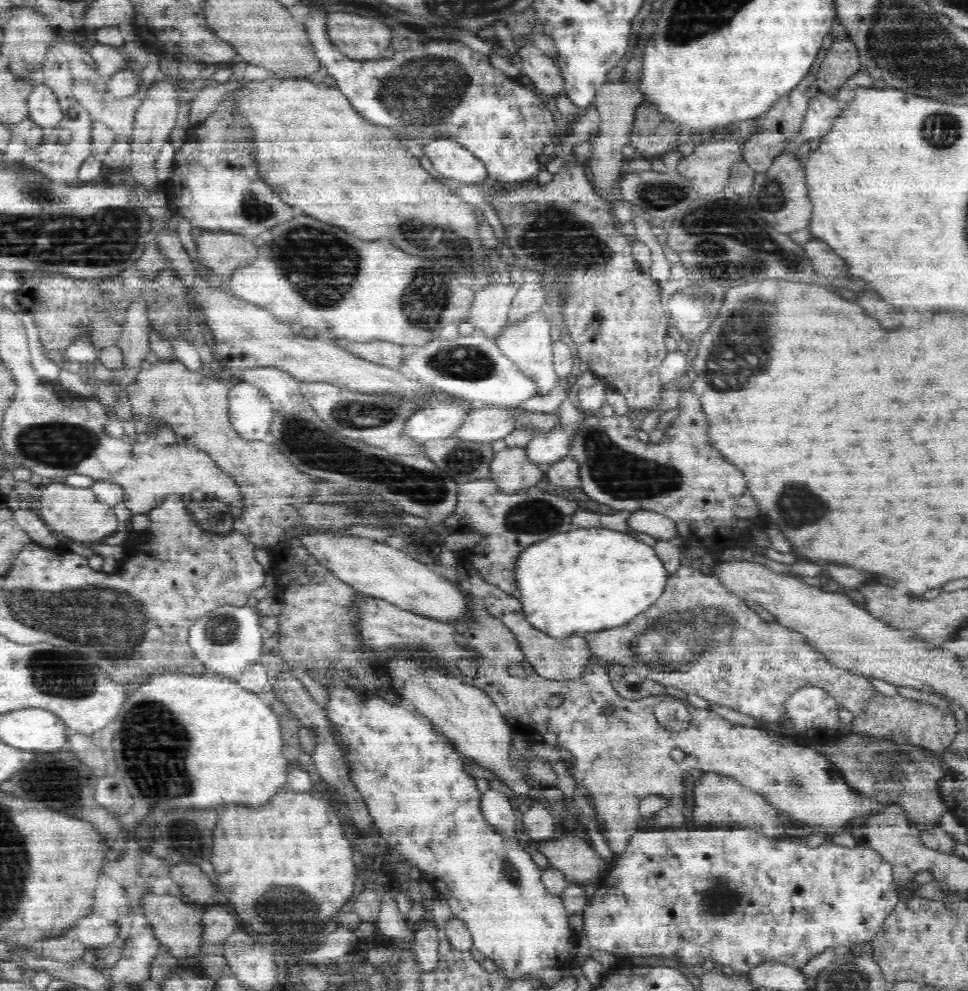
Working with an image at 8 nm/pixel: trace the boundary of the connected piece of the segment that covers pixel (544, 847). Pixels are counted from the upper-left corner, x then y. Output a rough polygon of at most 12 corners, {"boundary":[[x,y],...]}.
{"boundary":[[588,840],[544,841],[550,867],[571,882],[610,866]]}

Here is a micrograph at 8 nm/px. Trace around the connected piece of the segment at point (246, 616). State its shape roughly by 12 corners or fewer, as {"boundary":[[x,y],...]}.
{"boundary":[[224,604],[192,624],[188,644],[216,675],[259,661],[258,610]]}

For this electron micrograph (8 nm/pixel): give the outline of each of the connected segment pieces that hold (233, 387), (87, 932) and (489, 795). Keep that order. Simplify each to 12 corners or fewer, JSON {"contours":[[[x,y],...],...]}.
{"contours":[[[252,382],[229,384],[229,415],[246,439],[265,439],[272,401]],[[90,914],[63,932],[94,948],[118,943],[120,927]],[[488,789],[481,809],[500,834],[515,834],[512,798]]]}

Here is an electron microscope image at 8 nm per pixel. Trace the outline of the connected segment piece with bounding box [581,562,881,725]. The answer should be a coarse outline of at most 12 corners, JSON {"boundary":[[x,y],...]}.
{"boundary":[[684,562],[592,656],[785,724],[803,686],[864,718],[872,677],[828,662]]}

